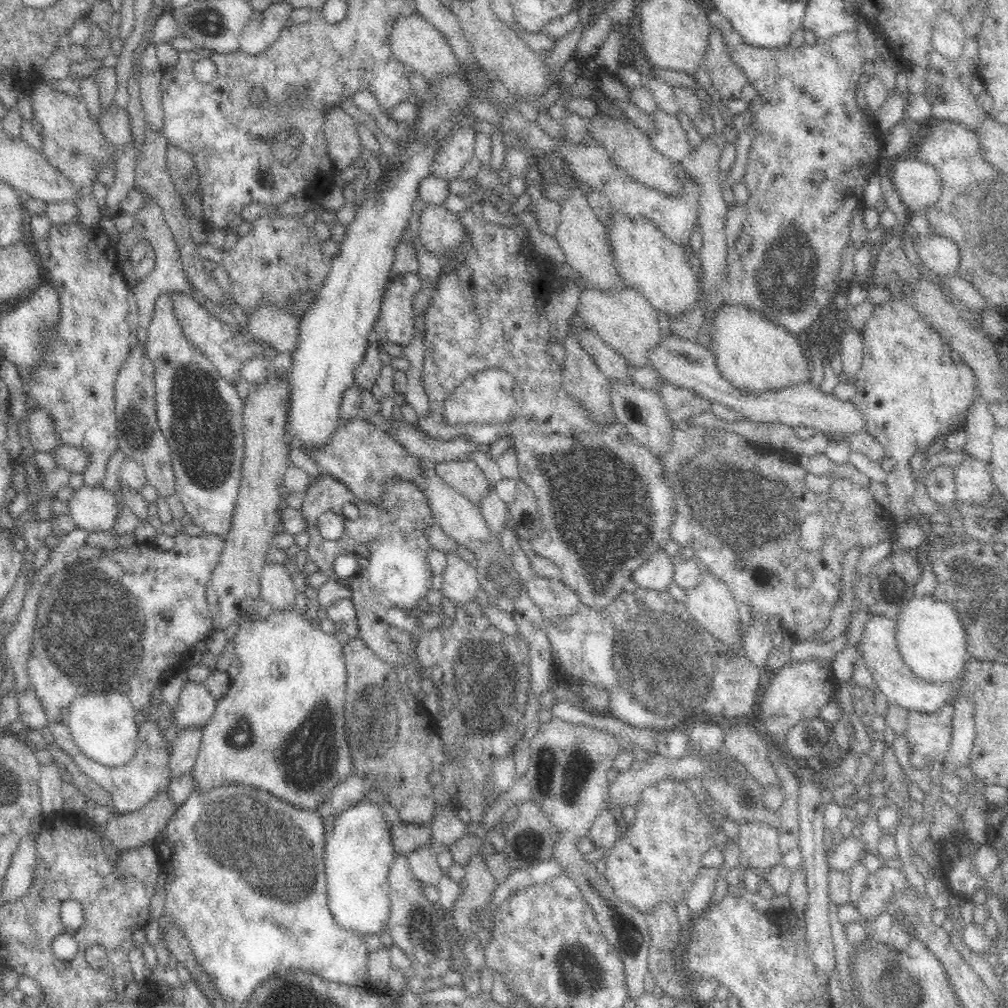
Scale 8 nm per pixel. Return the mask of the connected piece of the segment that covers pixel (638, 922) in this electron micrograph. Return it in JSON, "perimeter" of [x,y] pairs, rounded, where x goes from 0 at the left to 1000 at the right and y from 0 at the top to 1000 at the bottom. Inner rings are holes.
{"perimeter":[[[548,711],[528,734],[521,771],[528,786],[526,794],[537,802],[547,821],[547,853],[555,859],[556,869],[569,875],[573,884],[577,885],[577,892],[585,898],[601,936],[613,946],[619,958],[621,988],[627,996],[633,996],[642,984],[641,968],[646,965],[643,955],[646,928],[640,907],[625,895],[617,896],[600,867],[593,865],[591,855],[585,854],[581,846],[573,840],[573,835],[585,829],[589,815],[596,806],[603,803],[603,770],[609,753],[617,744],[618,740],[603,726],[581,718],[562,717]]]}

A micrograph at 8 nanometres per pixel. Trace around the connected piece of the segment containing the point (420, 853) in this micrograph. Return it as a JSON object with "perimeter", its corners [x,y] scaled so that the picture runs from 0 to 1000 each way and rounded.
{"perimeter":[[[415,838],[405,847],[407,861],[420,878],[435,880],[441,866],[435,858],[432,846],[425,838]]]}

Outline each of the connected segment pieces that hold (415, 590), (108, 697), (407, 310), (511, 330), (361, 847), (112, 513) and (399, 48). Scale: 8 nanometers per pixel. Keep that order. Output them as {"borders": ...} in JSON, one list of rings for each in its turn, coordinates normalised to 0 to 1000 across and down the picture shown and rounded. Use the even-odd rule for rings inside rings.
{"borders":[[[[313,472],[304,487],[298,491],[300,501],[298,510],[302,517],[301,528],[306,531],[306,544],[303,554],[310,557],[314,566],[323,569],[325,574],[334,575],[351,586],[349,596],[353,600],[356,631],[369,647],[372,647],[388,662],[408,657],[402,649],[397,649],[394,641],[387,635],[382,616],[384,605],[389,602],[409,604],[419,601],[424,585],[428,583],[430,565],[424,556],[427,540],[423,535],[423,523],[431,519],[421,489],[413,479],[395,472],[387,472],[381,478],[378,491],[372,497],[356,495],[339,478],[329,472]],[[349,500],[355,504],[356,512],[347,516],[341,512],[339,504]],[[319,508],[331,508],[342,513],[341,532],[333,538],[319,534],[315,525],[315,513]],[[364,542],[370,549],[367,554],[360,554],[353,546]],[[340,551],[347,551],[355,559],[354,568],[349,573],[339,574],[331,566],[331,558]]],[[[117,687],[91,688],[79,690],[69,699],[66,719],[79,746],[104,760],[119,762],[132,753],[137,738],[137,719],[133,715],[135,706],[128,692]]],[[[399,271],[387,275],[368,327],[376,343],[393,341],[401,345],[408,339],[412,328],[408,300],[417,282],[414,272]]],[[[472,203],[462,208],[462,210],[458,210],[456,214],[458,224],[461,228],[466,229],[466,233],[468,233],[468,246],[464,248],[462,256],[458,257],[454,264],[443,271],[436,273],[432,284],[432,291],[420,313],[421,361],[419,381],[421,382],[421,388],[423,389],[423,394],[425,394],[427,405],[425,405],[425,411],[423,411],[423,413],[414,413],[415,417],[413,417],[413,419],[420,429],[436,437],[448,437],[448,435],[453,435],[454,433],[461,434],[465,422],[462,420],[457,422],[447,421],[441,414],[442,401],[450,392],[452,385],[454,385],[464,373],[472,372],[476,367],[486,365],[486,363],[498,364],[498,366],[506,369],[515,381],[520,397],[513,413],[506,415],[497,425],[501,433],[505,433],[505,435],[511,438],[510,446],[514,451],[517,476],[529,487],[531,492],[536,528],[534,528],[530,534],[526,532],[523,536],[524,540],[526,540],[532,550],[542,554],[542,556],[551,560],[552,563],[555,563],[555,567],[557,567],[557,578],[573,592],[574,599],[579,599],[589,605],[601,605],[601,603],[615,591],[616,587],[619,586],[621,576],[628,575],[629,566],[635,563],[651,546],[657,544],[665,537],[663,524],[666,521],[669,510],[669,487],[665,484],[665,478],[670,474],[661,475],[661,473],[657,471],[659,467],[657,467],[657,461],[653,459],[651,452],[647,451],[635,438],[632,438],[617,421],[612,419],[611,422],[607,422],[601,426],[593,426],[593,424],[587,420],[587,417],[583,415],[581,408],[577,406],[577,402],[571,400],[569,396],[562,392],[562,388],[560,388],[558,384],[558,369],[554,365],[550,354],[546,351],[546,335],[545,329],[543,328],[544,318],[541,313],[542,299],[548,291],[547,282],[550,274],[546,272],[543,266],[537,264],[537,259],[534,259],[532,255],[528,258],[522,256],[517,251],[517,246],[515,246],[517,240],[515,240],[515,236],[517,235],[519,226],[515,223],[500,224],[485,222],[478,211],[476,203]]],[[[357,795],[334,809],[330,825],[323,831],[321,855],[325,899],[339,924],[361,932],[363,929],[376,930],[386,919],[385,865],[392,847],[386,819],[373,795]]],[[[79,482],[65,497],[65,508],[75,526],[95,530],[111,526],[117,510],[117,501],[101,482]]],[[[415,13],[393,17],[386,30],[385,43],[389,57],[405,69],[418,73],[423,81],[435,79],[437,75],[446,75],[455,68],[455,61],[444,37]]]]}

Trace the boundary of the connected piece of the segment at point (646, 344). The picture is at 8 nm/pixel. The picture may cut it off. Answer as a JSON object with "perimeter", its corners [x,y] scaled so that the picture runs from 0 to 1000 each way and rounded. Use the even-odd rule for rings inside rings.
{"perimeter":[[[615,282],[614,286],[595,287],[580,283],[574,292],[571,312],[597,336],[599,341],[609,346],[626,365],[640,364],[641,348],[656,334],[652,322],[652,308],[630,286]]]}

